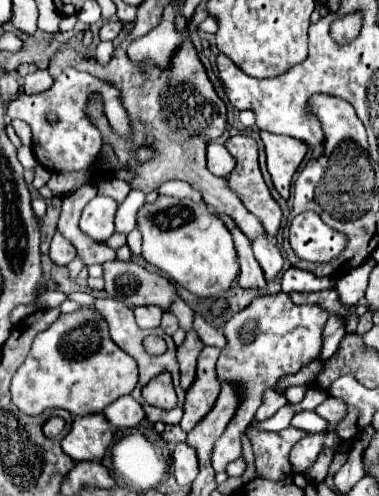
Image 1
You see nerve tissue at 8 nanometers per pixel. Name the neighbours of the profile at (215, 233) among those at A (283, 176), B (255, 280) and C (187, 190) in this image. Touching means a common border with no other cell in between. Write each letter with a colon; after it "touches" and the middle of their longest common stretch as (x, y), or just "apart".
A: apart
B: touches (233, 244)
C: touches (181, 197)

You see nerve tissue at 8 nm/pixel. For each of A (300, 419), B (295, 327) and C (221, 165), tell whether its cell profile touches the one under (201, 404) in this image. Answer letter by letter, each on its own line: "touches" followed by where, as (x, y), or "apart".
A: apart
B: touches (216, 368)
C: apart

